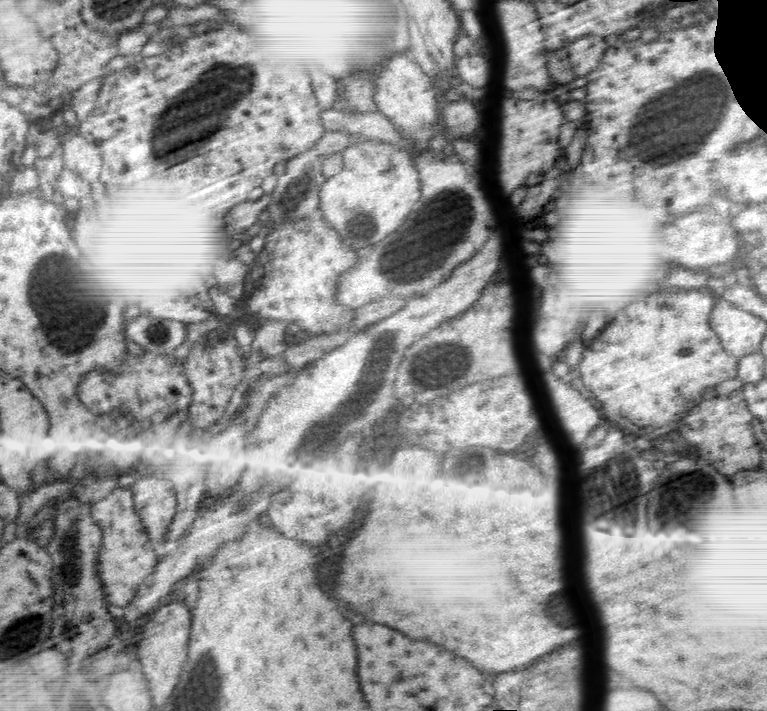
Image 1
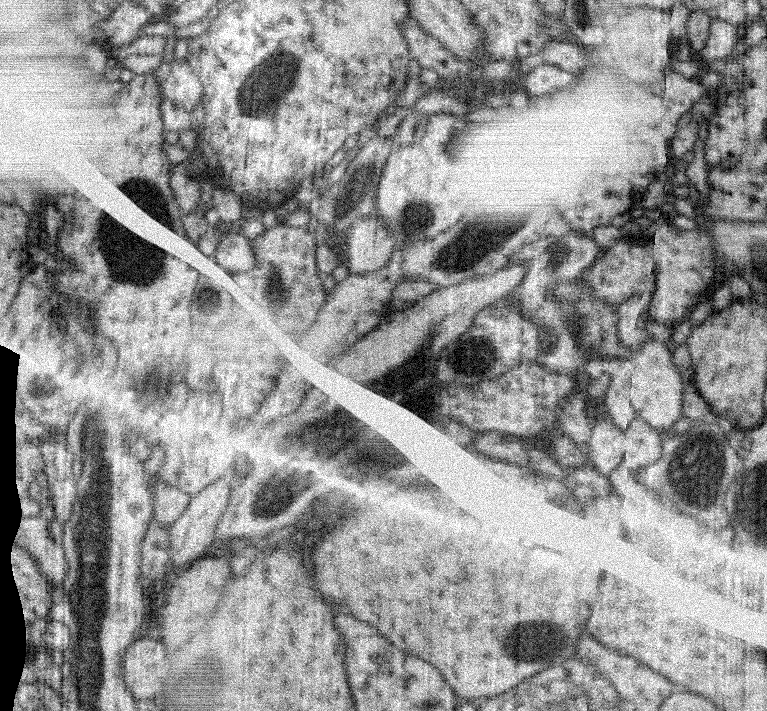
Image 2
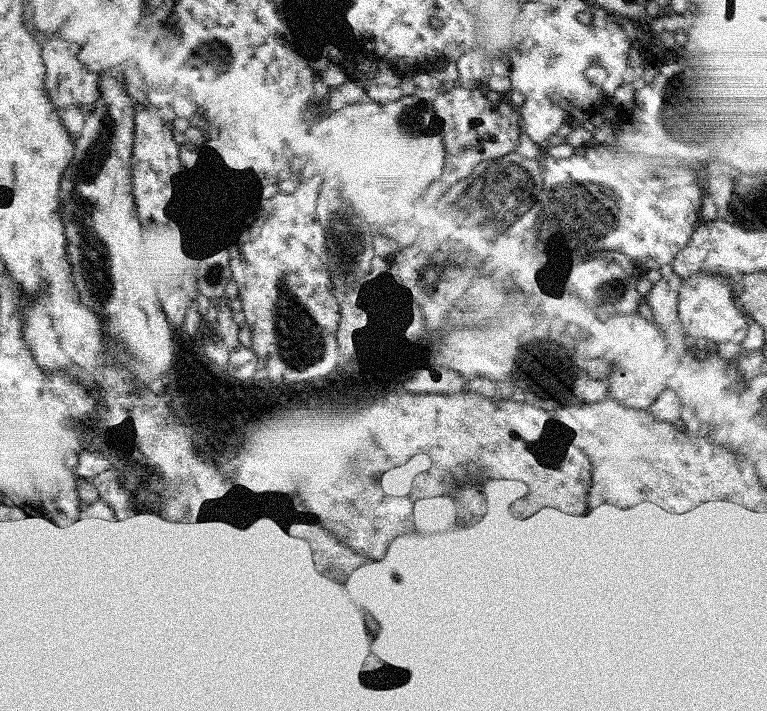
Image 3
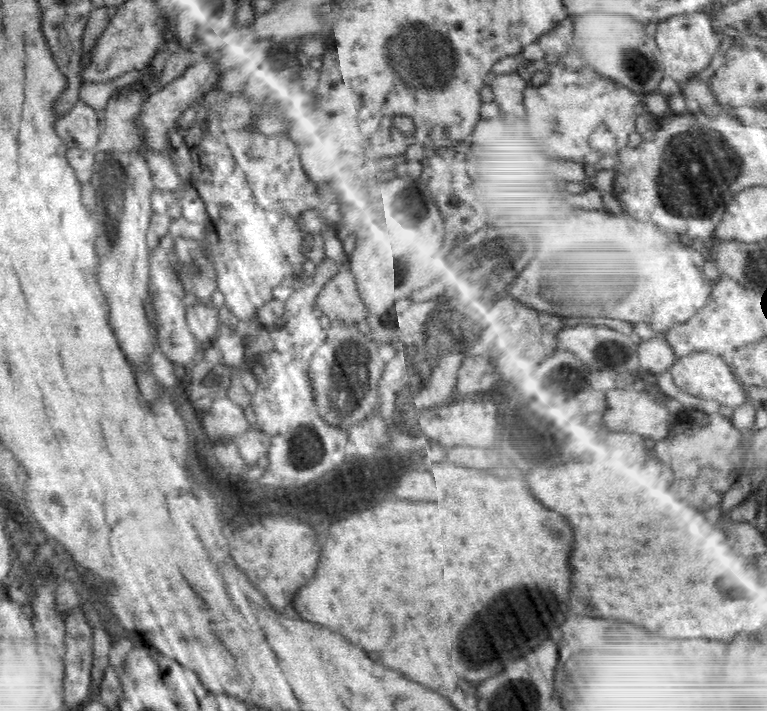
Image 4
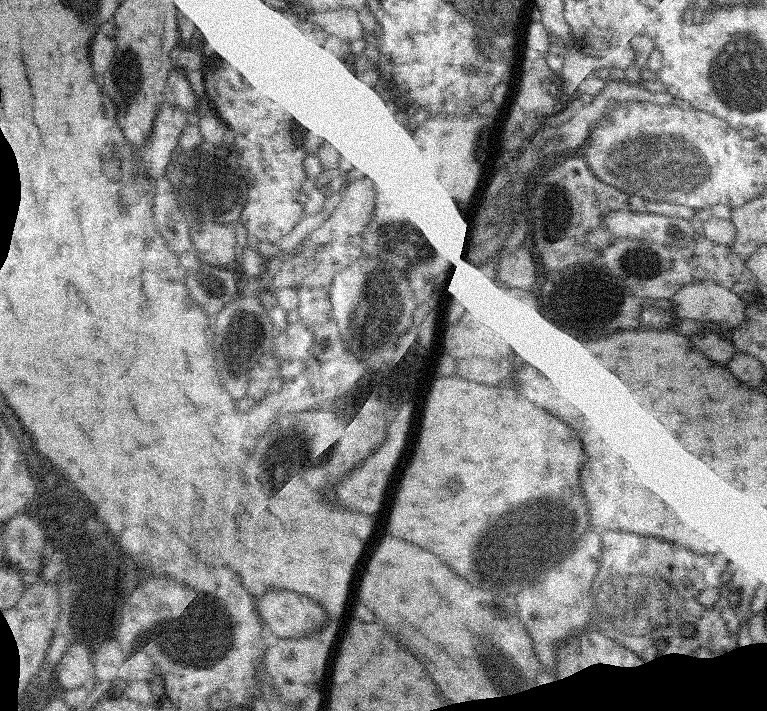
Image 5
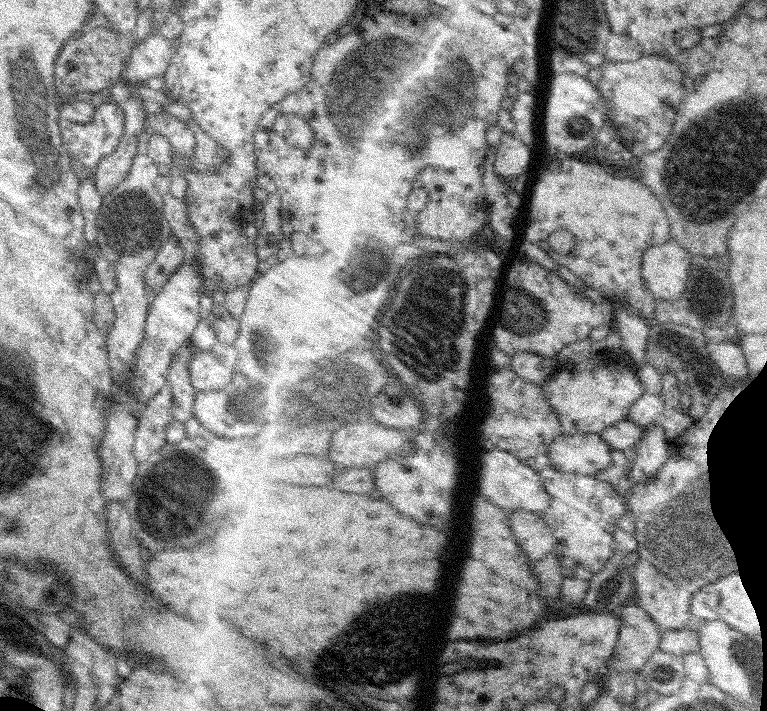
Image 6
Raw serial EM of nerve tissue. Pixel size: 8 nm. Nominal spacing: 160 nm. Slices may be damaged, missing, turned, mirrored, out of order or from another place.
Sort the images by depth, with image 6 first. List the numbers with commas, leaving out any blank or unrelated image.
6, 5, 4, 3, 2, 1

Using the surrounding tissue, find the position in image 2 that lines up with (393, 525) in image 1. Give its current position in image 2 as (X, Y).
(402, 529)

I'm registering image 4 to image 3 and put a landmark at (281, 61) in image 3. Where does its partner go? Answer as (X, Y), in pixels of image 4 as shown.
(300, 175)

